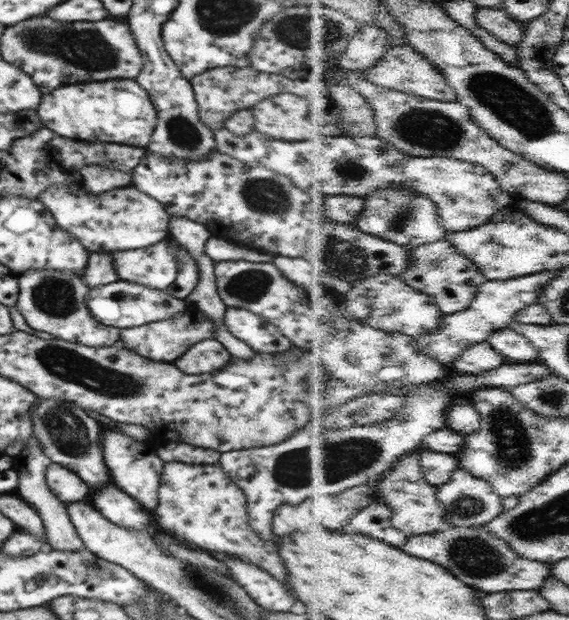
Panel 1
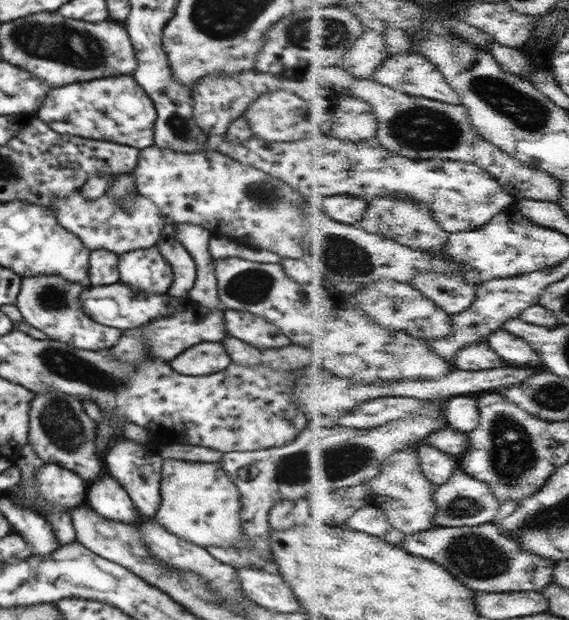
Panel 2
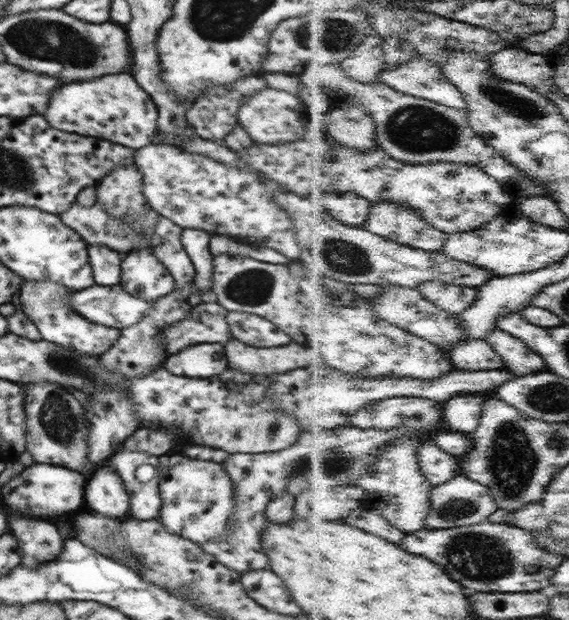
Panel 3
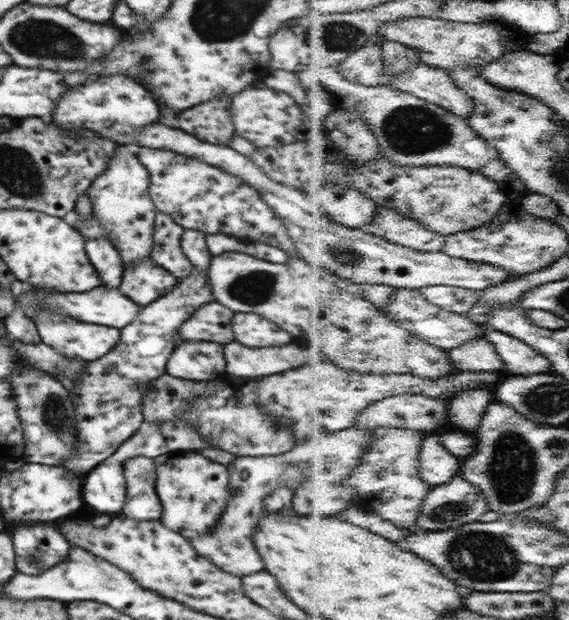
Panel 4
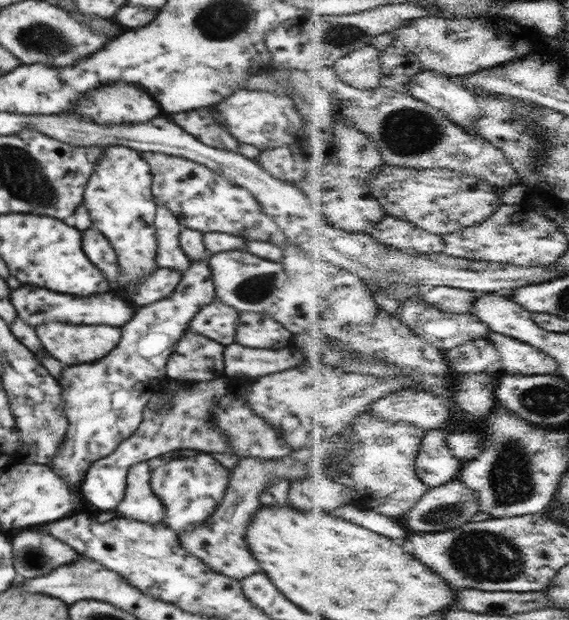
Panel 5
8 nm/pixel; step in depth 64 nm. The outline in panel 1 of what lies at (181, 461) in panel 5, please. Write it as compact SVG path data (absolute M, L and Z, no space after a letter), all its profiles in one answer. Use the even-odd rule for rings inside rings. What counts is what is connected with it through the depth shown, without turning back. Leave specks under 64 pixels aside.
M170 461L163 466L158 489L159 503L153 518L164 532L176 533L189 544L208 552L234 554L240 560L256 564L280 580L294 596L284 560L278 554L278 546L270 540L258 537L248 523L246 495L217 463L188 464Z

